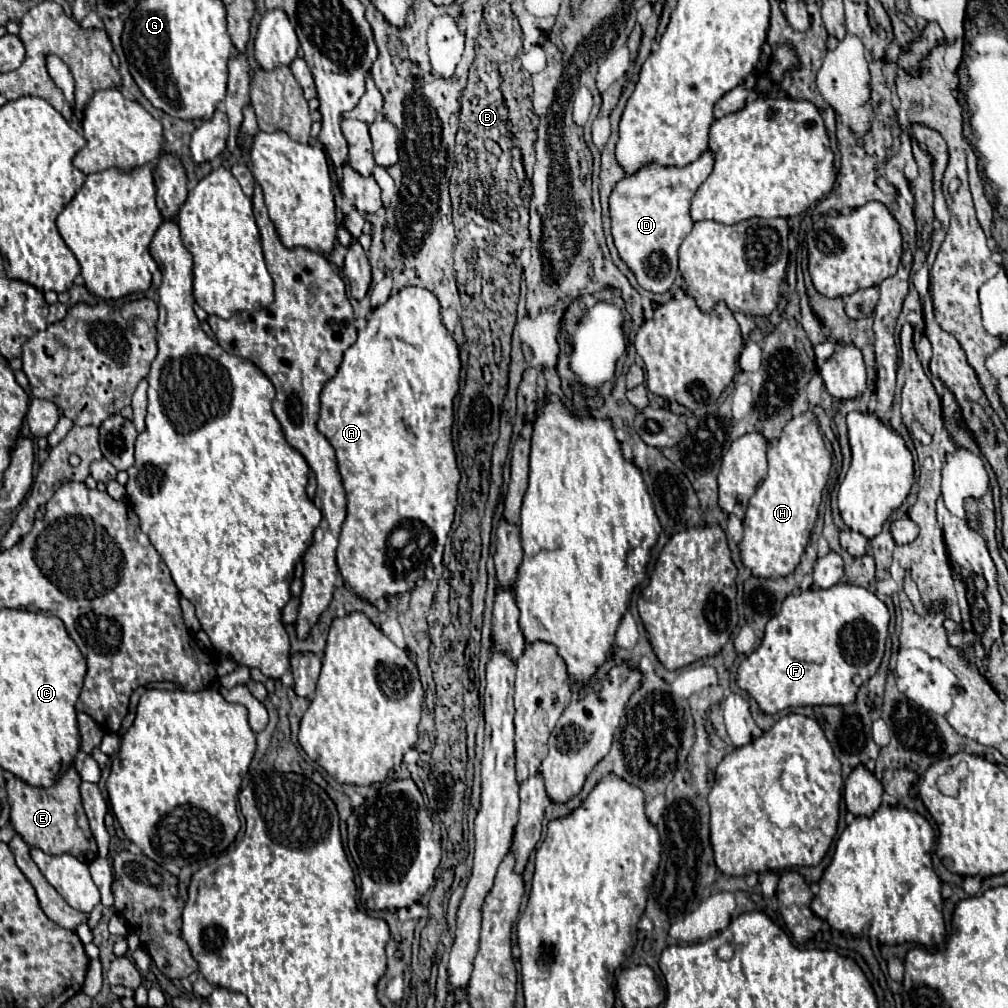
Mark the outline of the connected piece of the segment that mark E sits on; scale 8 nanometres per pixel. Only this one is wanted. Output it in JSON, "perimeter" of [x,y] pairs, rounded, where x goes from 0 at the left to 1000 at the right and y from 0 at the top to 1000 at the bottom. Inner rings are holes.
{"perimeter":[[[69,761],[58,775],[56,779],[42,783],[42,781],[32,781],[16,771],[12,771],[6,777],[6,787],[8,787],[8,797],[10,797],[10,816],[14,824],[30,838],[36,842],[42,842],[48,848],[63,848],[69,846],[81,856],[91,856],[97,848],[95,834],[89,826],[85,807],[79,797],[79,769]]]}

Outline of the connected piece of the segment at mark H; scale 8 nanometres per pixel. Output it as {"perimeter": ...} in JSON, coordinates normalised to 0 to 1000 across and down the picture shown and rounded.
{"perimeter":[[[806,406],[782,418],[770,441],[762,443],[762,471],[742,499],[738,533],[734,537],[736,559],[748,572],[762,574],[788,568],[812,515],[813,493],[821,477],[823,461],[825,455],[812,430],[810,410]]]}

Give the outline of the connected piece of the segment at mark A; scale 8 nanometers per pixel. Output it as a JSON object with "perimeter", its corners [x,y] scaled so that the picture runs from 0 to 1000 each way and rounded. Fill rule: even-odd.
{"perimeter":[[[405,285],[399,287],[393,293],[387,293],[387,297],[377,303],[373,309],[367,311],[363,326],[355,328],[355,336],[349,344],[343,346],[341,358],[335,364],[335,370],[321,382],[317,392],[317,416],[315,416],[315,428],[325,436],[325,439],[333,447],[335,467],[339,473],[339,483],[345,493],[345,511],[339,521],[337,529],[337,541],[333,549],[335,566],[341,574],[341,578],[361,596],[367,600],[373,600],[373,596],[383,594],[385,590],[395,592],[395,588],[407,586],[417,572],[423,572],[423,564],[431,564],[438,561],[438,549],[442,541],[442,533],[448,525],[450,507],[454,501],[454,479],[456,479],[456,467],[452,461],[452,449],[448,439],[448,418],[450,418],[450,406],[448,396],[454,390],[454,376],[456,376],[456,352],[454,342],[448,336],[448,332],[442,328],[438,314],[437,314],[437,303],[435,297],[425,289],[417,285]]]}

